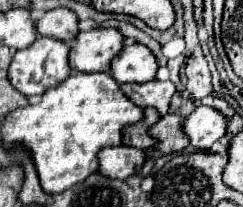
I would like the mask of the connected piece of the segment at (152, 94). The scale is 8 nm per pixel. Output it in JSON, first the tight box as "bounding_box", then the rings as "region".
{"bounding_box":[120,80,176,116],"region":[[[154,80],[154,82],[146,82],[146,84],[122,84],[120,90],[140,108],[146,106],[154,106],[162,116],[168,112],[170,108],[170,100],[176,92],[176,86],[166,80]]]}

